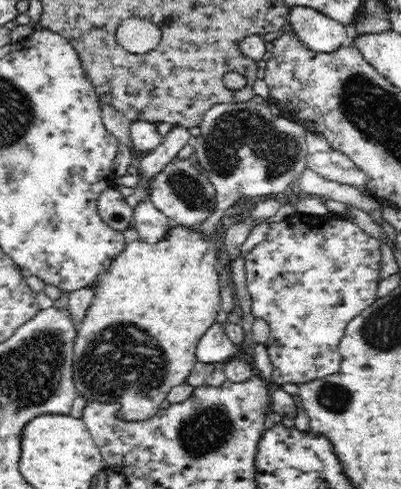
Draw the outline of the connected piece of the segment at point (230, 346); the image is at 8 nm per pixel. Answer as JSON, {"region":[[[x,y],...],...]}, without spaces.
{"region":[[[219,322],[208,328],[196,348],[197,362],[202,363],[226,363],[236,357],[236,353],[236,344],[230,341]]]}

